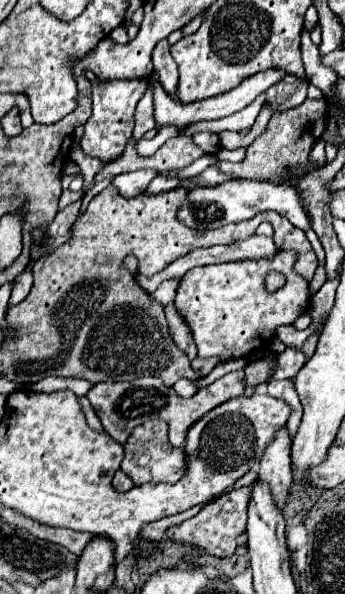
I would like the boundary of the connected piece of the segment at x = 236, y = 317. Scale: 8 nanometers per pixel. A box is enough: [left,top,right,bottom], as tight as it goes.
[175,250,309,362]

